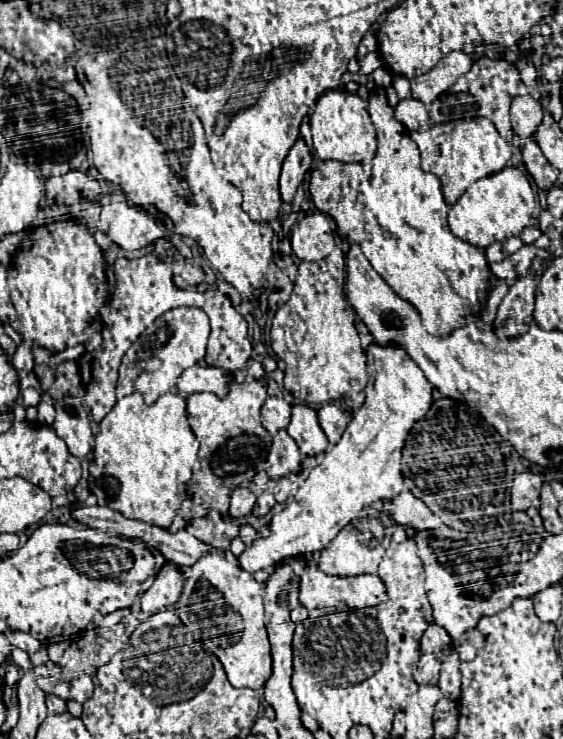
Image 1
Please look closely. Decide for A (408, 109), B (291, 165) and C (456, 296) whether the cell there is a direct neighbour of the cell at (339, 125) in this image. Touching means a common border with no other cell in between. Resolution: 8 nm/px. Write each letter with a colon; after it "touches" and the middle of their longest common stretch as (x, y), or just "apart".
A: apart
B: touches (313, 153)
C: touches (375, 137)

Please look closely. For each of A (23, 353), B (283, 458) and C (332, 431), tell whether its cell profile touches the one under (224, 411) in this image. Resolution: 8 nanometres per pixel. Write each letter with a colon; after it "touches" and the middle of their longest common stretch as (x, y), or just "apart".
A: apart
B: touches (268, 453)
C: apart

